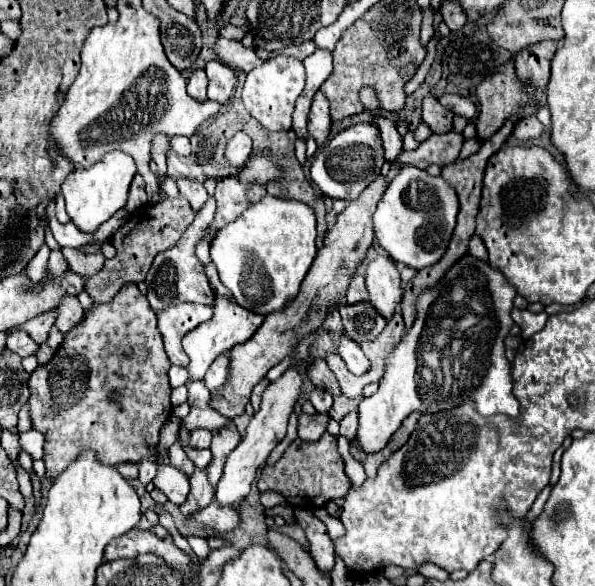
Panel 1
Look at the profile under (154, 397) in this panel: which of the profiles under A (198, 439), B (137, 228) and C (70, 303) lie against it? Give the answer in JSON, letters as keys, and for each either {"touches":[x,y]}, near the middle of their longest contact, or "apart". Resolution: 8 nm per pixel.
{"A":"apart","B":{"touches":[115,294]},"C":{"touches":[78,325]}}

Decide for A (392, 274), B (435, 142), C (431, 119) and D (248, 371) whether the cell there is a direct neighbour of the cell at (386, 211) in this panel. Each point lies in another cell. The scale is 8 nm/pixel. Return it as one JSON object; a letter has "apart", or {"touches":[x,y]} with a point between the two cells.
{"A":{"touches":[393,260]},"B":{"touches":[414,166]},"C":"apart","D":{"touches":[375,210]}}

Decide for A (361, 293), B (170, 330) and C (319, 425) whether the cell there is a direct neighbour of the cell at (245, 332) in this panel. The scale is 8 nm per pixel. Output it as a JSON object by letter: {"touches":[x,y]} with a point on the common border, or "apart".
{"A":"apart","B":{"touches":[201,322]},"C":"apart"}

